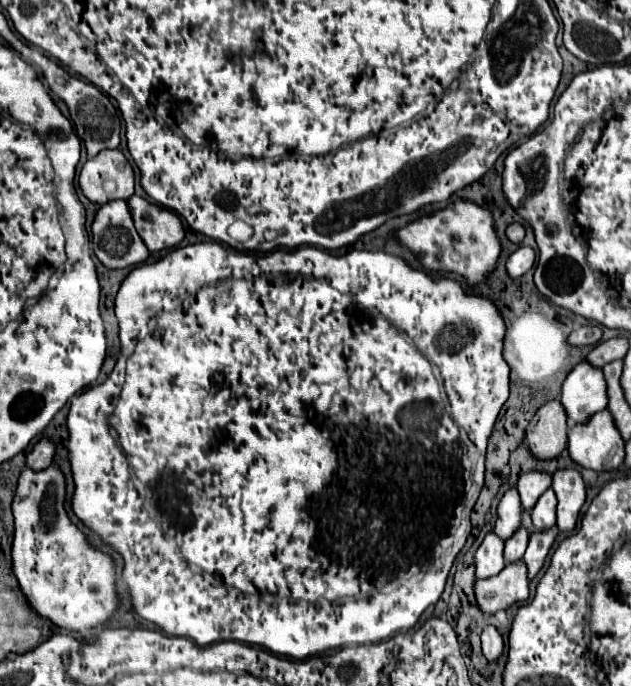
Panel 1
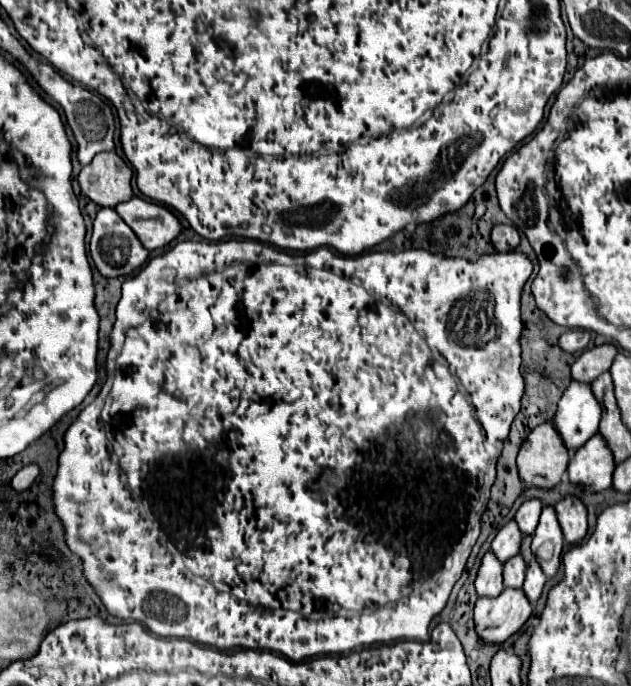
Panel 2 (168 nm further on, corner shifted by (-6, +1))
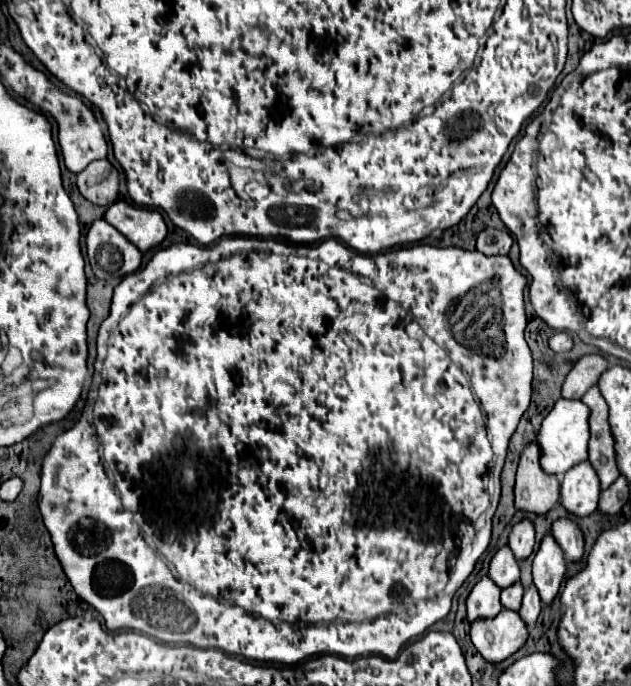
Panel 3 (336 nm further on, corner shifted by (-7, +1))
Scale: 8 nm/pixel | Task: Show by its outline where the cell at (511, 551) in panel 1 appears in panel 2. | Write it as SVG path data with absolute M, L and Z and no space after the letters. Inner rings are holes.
M514 556L504 564L504 588L522 588L526 564L522 556Z

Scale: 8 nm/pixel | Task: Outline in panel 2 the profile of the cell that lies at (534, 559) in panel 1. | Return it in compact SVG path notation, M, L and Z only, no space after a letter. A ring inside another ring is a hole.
M532 558L530 566L528 566L528 570L526 570L524 586L522 586L522 590L524 590L526 598L530 600L530 604L532 604L532 606L534 606L534 604L536 604L536 600L540 598L544 584L546 584L546 576L542 574L542 570L540 570L540 566L538 566L536 558Z

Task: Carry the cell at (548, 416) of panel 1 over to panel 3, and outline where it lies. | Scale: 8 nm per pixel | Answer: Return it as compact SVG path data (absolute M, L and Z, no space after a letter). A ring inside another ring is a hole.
M531 442L525 446L515 482L515 506L525 512L545 514L561 498L561 482L557 474L547 474L541 468L541 446Z

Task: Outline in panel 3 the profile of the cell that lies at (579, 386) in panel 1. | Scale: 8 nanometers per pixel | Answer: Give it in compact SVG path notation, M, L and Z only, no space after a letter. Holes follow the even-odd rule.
M561 398L553 410L545 416L541 430L537 434L537 442L541 444L541 468L549 474L557 474L559 478L563 478L563 474L587 460L587 442L589 442L589 414L591 410L581 402L581 400L565 400Z

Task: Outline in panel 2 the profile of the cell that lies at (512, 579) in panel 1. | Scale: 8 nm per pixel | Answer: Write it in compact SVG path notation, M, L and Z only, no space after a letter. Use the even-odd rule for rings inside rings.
M506 588L496 598L478 598L474 606L476 634L486 644L504 644L530 618L532 606L522 590Z

